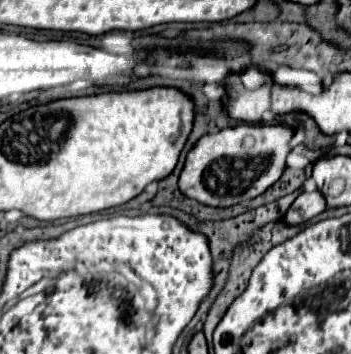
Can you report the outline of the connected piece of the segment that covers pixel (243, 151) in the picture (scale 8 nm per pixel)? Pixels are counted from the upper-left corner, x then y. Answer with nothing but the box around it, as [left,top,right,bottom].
[179,124,293,206]

